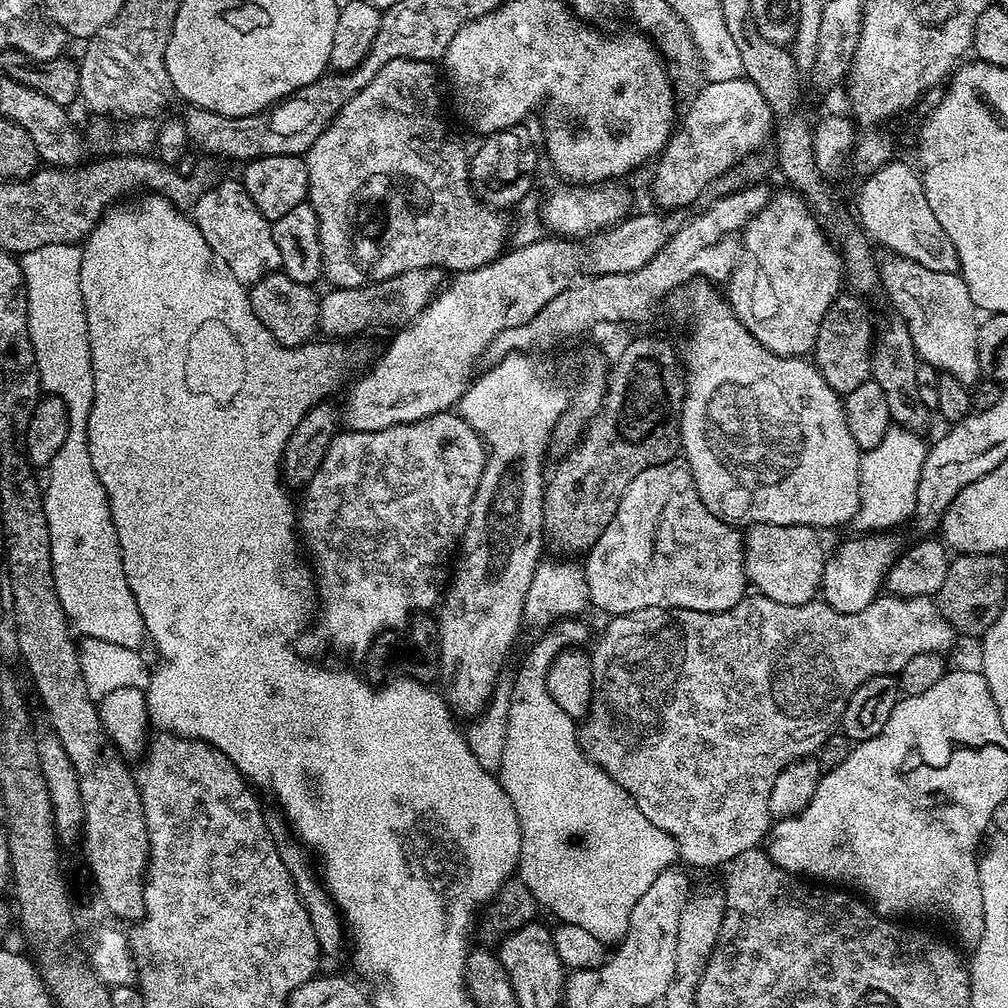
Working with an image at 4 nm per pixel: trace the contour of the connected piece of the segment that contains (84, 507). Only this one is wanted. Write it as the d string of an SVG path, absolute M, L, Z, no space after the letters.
M51 244L23 253L19 257L19 262L24 275L24 290L28 294L28 333L34 346L40 387L47 395L60 396L65 402L69 416L66 440L46 468L48 484L46 480L46 487L43 489L44 509L50 526L50 558L58 602L62 602L62 610L68 615L71 627L81 637L89 636L102 642L114 642L114 646L139 649L140 643L145 643L146 640L142 614L126 582L120 543L114 530L108 495L98 482L98 474L94 474L94 462L90 462L88 419L94 398L94 374L86 310L82 302L82 251L75 244Z

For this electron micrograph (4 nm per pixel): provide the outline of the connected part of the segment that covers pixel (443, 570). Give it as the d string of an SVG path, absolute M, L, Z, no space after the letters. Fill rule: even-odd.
M452 410L439 412L430 418L422 418L413 424L399 424L377 432L344 430L332 439L322 458L322 466L303 489L304 501L301 499L298 504L298 532L307 555L308 552L312 555L310 564L318 577L318 624L320 620L320 632L308 630L301 635L298 641L301 649L316 648L325 640L330 647L337 648L340 652L363 657L385 629L403 629L415 612L427 613L441 603L442 593L450 580L450 565L468 525L470 506L474 502L474 494L482 478L485 455L483 440L460 415Z

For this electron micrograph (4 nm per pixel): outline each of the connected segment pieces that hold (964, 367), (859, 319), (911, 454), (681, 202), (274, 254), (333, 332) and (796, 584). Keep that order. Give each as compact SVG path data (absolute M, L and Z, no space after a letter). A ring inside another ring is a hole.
M888 254L885 255L885 257L885 260L881 259L878 264L880 269L880 288L882 289L882 292L885 292L885 294L888 295L889 302L896 307L895 315L903 320L905 326L910 330L910 338L914 338L917 357L919 357L923 363L934 366L943 373L958 378L958 382L962 382L969 386L975 385L982 376L980 371L980 359L978 358L978 309L975 302L970 298L970 290L966 286L963 276L957 273L938 273L935 270L928 270L925 266L919 265L918 262L911 261L910 258L902 256Z
M860 294L836 296L830 310L826 310L822 318L816 335L816 345L812 347L810 353L822 378L826 378L828 385L844 398L852 390L872 379L872 370L871 367L866 366L866 361L872 351L874 327L872 328L872 312L864 300L867 299Z
M892 426L885 437L873 449L860 457L860 509L850 521L851 527L860 534L874 534L879 530L892 530L903 520L911 521L916 510L918 474L922 474L922 462L929 445L925 437L908 428Z
M744 76L733 78L726 82L707 81L705 88L692 100L688 113L675 125L674 131L660 151L655 161L656 169L652 172L652 192L656 200L664 210L676 210L672 208L684 208L692 204L707 188L711 189L720 177L746 157L761 151L764 143L769 143L774 132L774 117L766 98L762 96L762 90L754 86Z
M239 179L224 180L213 188L212 185L205 187L204 193L191 205L190 215L202 238L206 238L210 250L222 258L226 266L230 266L238 282L251 286L280 268L282 254L278 254L278 246L274 246L272 224L258 210L258 206L254 206Z
M419 268L363 288L332 288L320 296L319 331L328 338L348 338L344 336L352 336L378 319L411 322L435 298L445 280L445 273L439 268Z
M751 525L742 536L744 575L748 577L749 585L759 595L786 606L798 606L817 599L824 582L826 559L826 548L824 552L820 536L821 533L810 526Z

